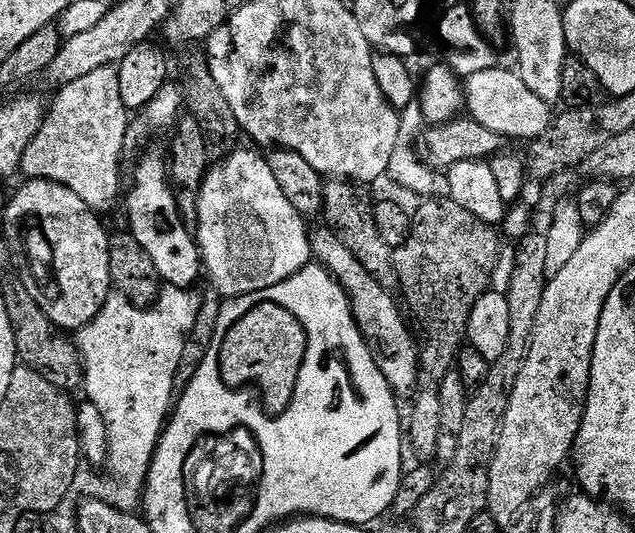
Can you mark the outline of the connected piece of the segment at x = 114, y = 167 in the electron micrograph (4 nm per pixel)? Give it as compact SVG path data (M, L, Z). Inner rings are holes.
M102 67L101 69L93 69L93 73L85 73L85 77L77 77L77 81L62 84L58 88L59 91L55 95L55 100L50 100L49 106L46 108L43 121L39 125L39 132L33 137L33 141L23 154L23 163L21 171L27 179L44 179L53 183L60 183L68 187L70 191L75 193L77 197L81 197L81 201L85 201L85 205L89 205L92 211L103 213L103 210L114 201L119 193L119 157L125 153L123 142L127 136L127 125L129 122L129 112L127 106L121 101L121 85L119 84L119 73L115 67Z

